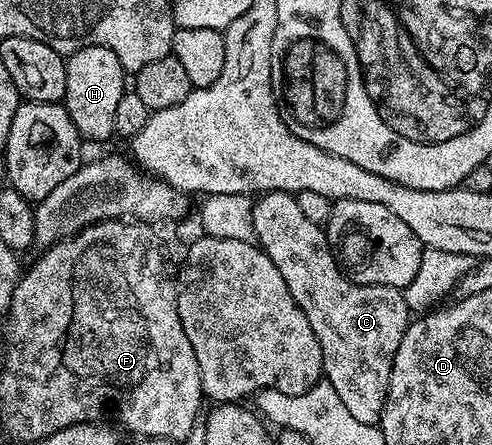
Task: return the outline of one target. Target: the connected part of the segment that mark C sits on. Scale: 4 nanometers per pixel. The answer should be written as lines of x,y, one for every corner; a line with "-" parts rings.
270,190
254,201
253,237
256,245
265,251
271,264
279,268
283,280
287,280
287,288
291,296
295,296
295,304
303,308
307,324
311,324
311,332
315,332
315,340
319,340
319,348
323,352
324,381
335,388
339,400
343,400
355,420
360,420
362,424
378,425
391,384
395,352
399,352
399,344
403,344
403,336
411,321
411,311
402,291
396,286
351,281
337,265
337,258
329,247
329,238
323,227
314,224
300,210
296,197
283,190

